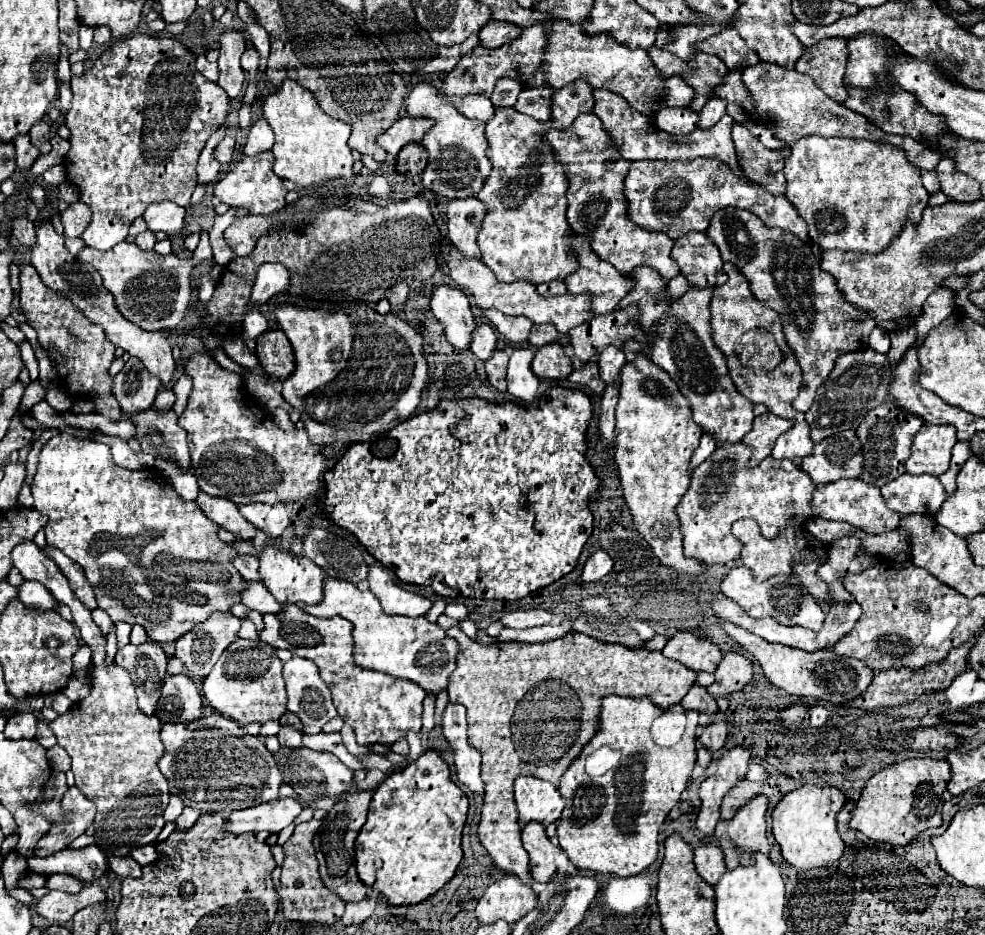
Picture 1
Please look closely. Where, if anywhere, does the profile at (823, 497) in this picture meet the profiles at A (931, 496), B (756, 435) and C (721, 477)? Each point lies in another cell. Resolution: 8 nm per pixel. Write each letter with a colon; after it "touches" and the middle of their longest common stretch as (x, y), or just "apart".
A: touches (887, 505)
B: apart
C: touches (809, 501)

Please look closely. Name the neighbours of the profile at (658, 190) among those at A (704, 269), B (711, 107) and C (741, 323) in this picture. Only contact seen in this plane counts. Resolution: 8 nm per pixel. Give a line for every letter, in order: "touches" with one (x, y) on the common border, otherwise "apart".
A: touches (688, 232)
B: apart
C: apart

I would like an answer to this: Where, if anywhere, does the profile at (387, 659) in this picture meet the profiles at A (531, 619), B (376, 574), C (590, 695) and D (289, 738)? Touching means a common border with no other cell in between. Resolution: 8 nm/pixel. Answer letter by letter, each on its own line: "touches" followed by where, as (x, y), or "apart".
A: apart
B: touches (392, 613)
C: touches (456, 657)
D: apart

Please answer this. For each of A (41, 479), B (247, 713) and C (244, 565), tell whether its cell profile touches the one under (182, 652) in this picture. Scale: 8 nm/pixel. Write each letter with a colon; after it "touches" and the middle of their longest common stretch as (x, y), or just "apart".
A: touches (201, 622)
B: touches (218, 658)
C: apart

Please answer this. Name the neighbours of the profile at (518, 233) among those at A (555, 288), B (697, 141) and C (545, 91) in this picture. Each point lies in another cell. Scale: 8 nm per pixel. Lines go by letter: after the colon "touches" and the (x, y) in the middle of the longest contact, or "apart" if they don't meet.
A: touches (551, 281)
B: touches (593, 99)
C: touches (534, 117)

